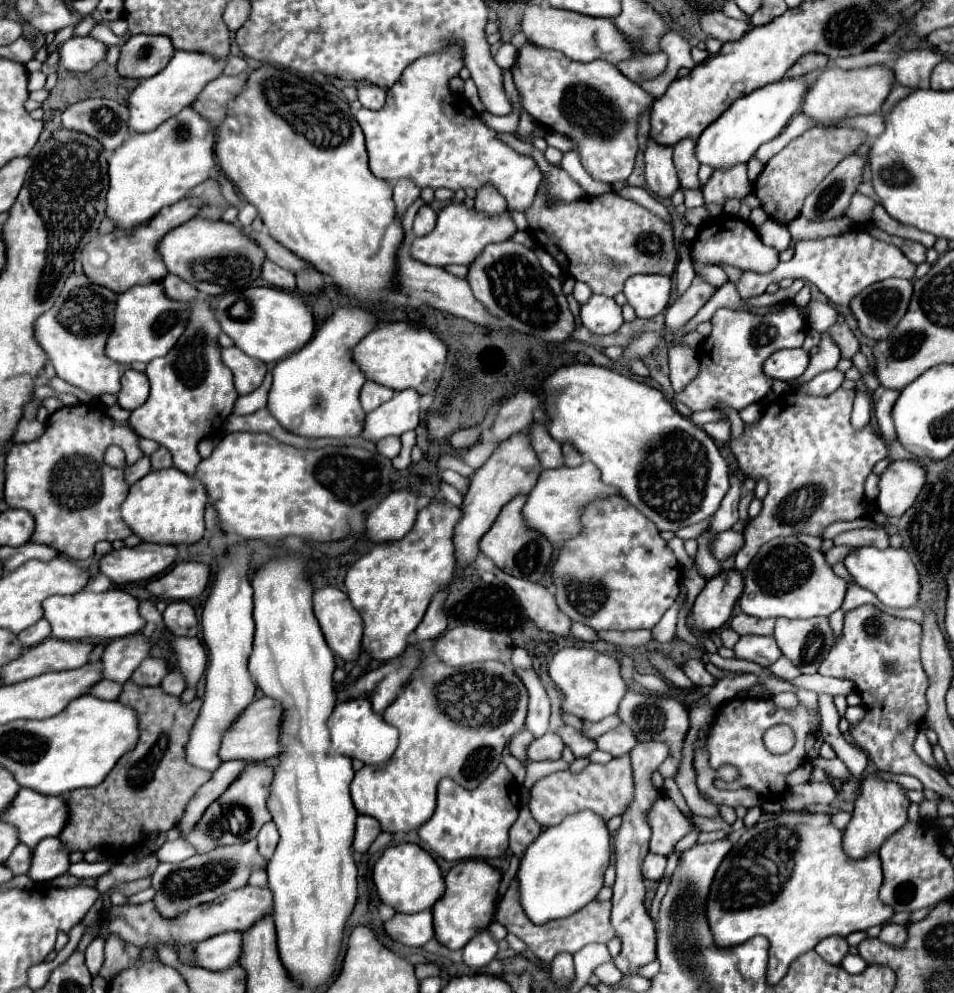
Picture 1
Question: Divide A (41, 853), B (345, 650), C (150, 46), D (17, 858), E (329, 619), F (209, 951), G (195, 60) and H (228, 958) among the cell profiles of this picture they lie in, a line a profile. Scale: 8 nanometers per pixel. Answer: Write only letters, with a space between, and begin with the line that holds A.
A
B E
C
D
F H
G

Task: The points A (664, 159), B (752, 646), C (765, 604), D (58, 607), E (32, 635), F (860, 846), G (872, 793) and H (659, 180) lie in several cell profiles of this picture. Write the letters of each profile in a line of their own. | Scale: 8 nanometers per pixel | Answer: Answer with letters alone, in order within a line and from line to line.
A H
B
C
D
E
F G

